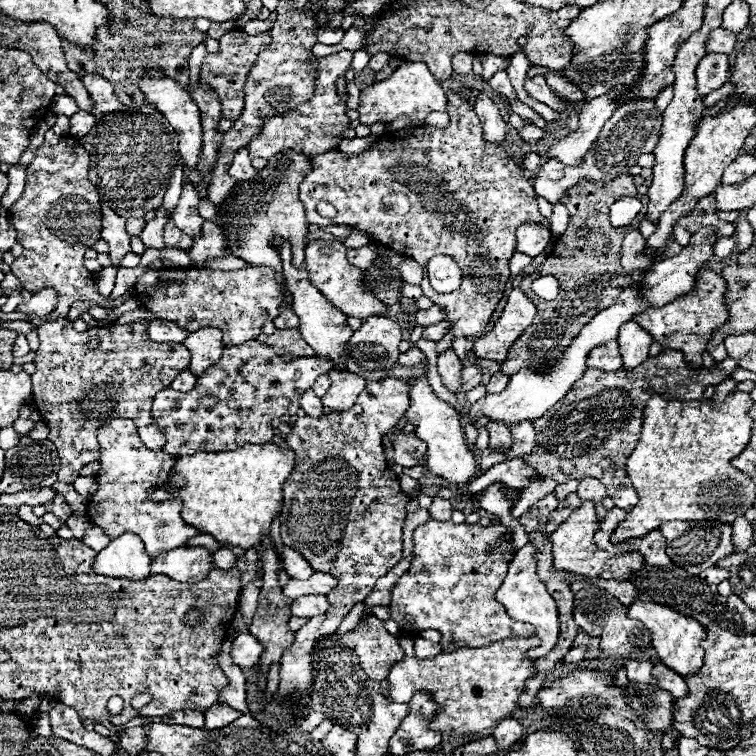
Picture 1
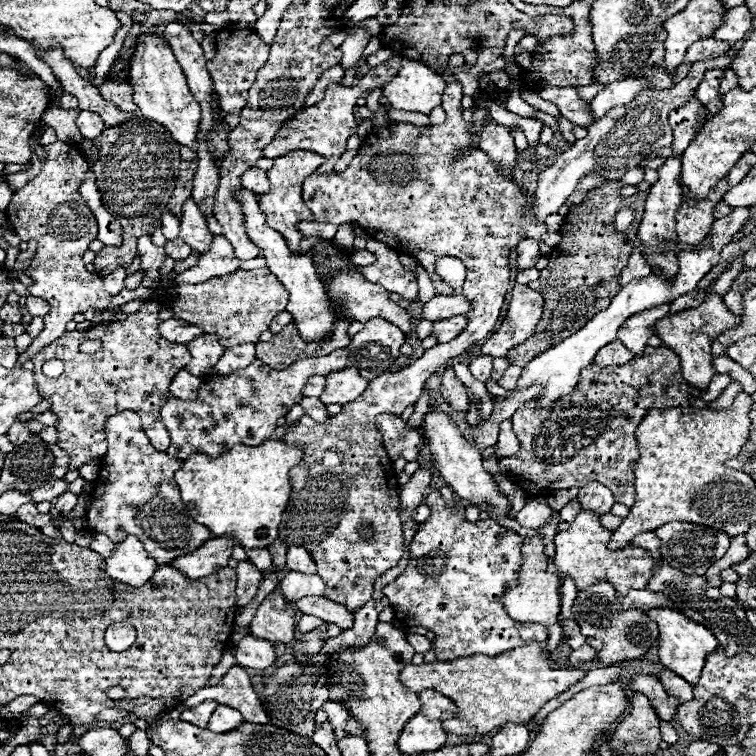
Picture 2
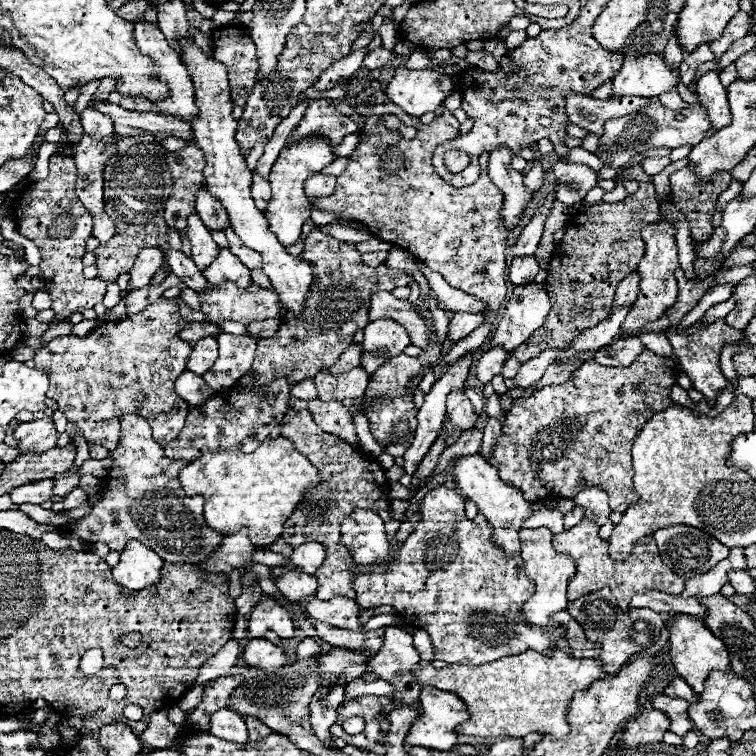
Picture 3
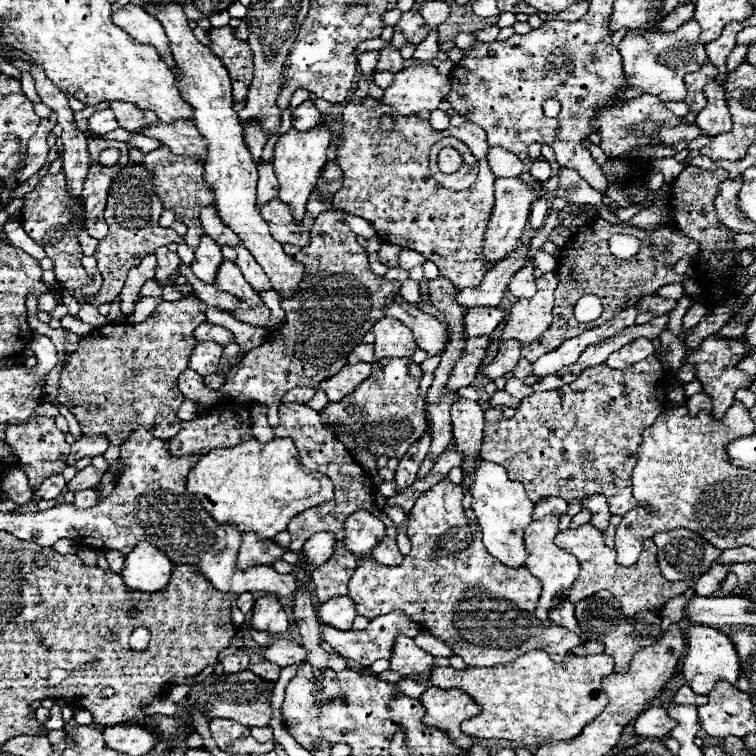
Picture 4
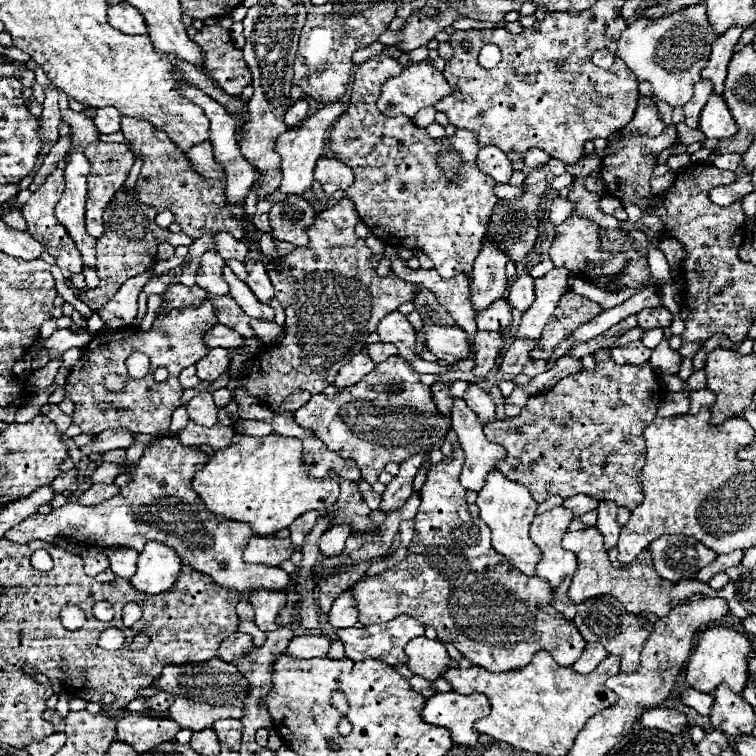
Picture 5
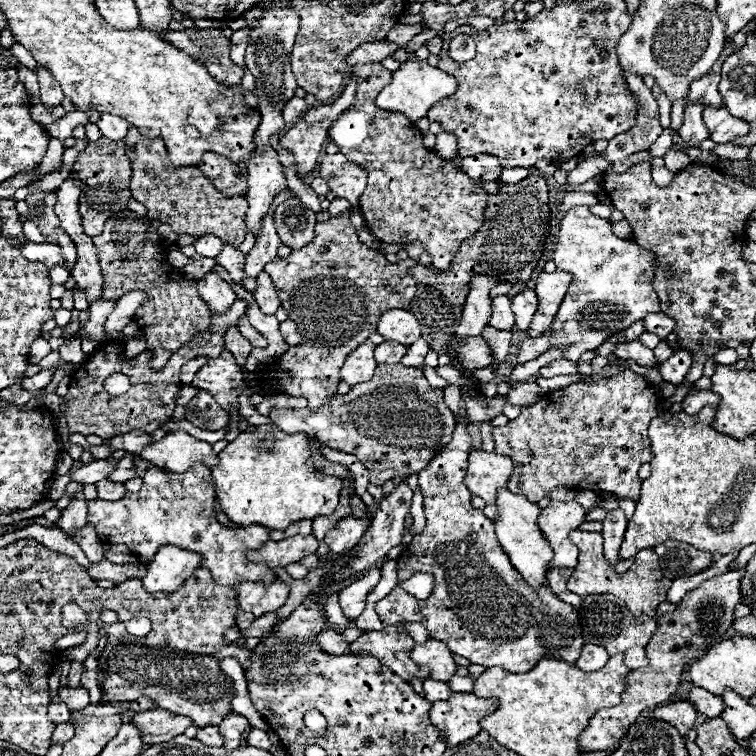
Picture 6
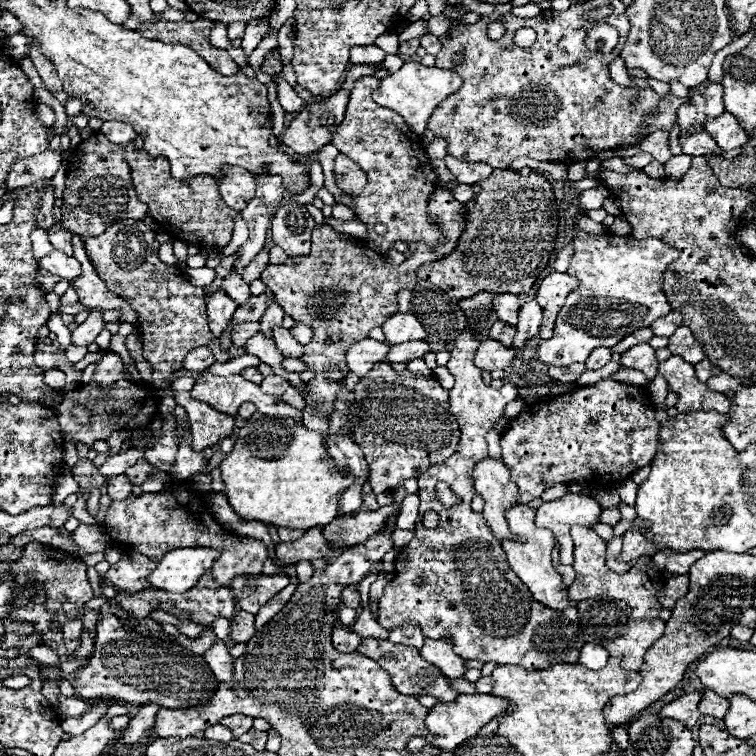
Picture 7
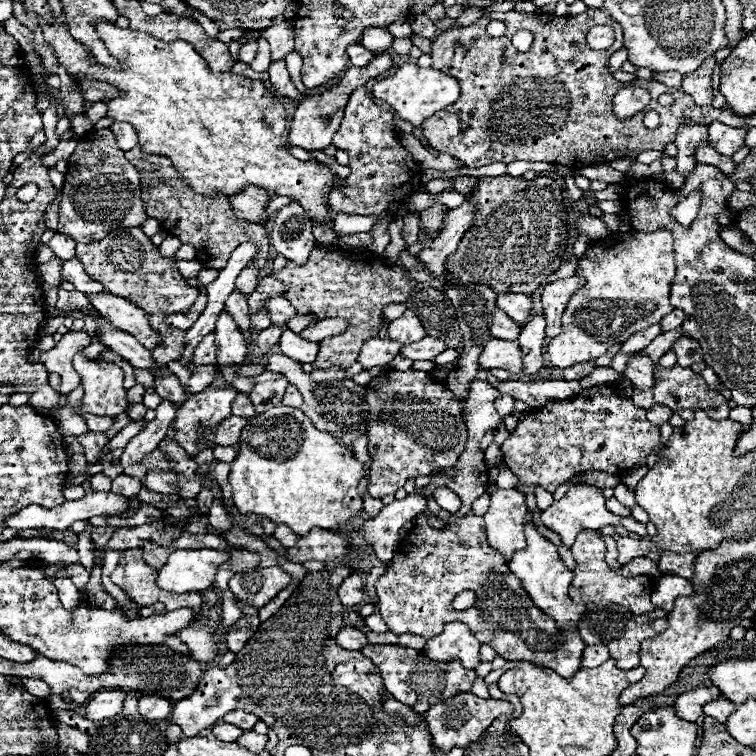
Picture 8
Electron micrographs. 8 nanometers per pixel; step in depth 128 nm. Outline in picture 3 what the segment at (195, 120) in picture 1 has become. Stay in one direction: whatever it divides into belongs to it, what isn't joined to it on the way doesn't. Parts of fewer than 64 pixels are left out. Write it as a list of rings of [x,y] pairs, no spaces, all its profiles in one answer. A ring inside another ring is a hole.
[[[144,18],[134,22],[134,40],[136,40],[136,46],[140,48],[140,52],[152,58],[152,62],[156,66],[156,78],[166,82],[168,88],[170,88],[170,94],[164,100],[152,102],[152,112],[164,114],[164,116],[174,116],[174,118],[184,120],[186,124],[192,124],[194,118],[198,116],[198,108],[196,108],[196,102],[194,102],[194,86],[192,86],[190,74],[188,74],[186,66],[182,64],[180,56],[170,48],[170,44],[166,42],[164,34],[156,26],[148,24]]]

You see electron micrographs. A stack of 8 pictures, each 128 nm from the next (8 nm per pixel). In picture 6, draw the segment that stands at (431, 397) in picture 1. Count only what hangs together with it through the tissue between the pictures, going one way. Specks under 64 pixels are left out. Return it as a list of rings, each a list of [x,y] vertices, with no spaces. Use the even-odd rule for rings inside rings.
[[[498,488],[496,510],[498,510],[498,518],[492,520],[496,526],[496,536],[498,536],[502,550],[510,558],[512,566],[524,576],[524,580],[532,588],[546,586],[546,566],[552,560],[552,548],[550,548],[548,540],[544,540],[542,532],[538,532],[540,530],[536,524],[538,514],[540,514],[538,504],[524,500],[524,496],[514,494],[508,488]]]

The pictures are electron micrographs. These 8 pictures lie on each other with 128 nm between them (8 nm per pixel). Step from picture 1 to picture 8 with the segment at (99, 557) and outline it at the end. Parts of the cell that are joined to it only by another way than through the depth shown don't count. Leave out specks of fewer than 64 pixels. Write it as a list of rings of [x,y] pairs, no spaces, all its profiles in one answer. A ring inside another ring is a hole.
[[[212,548],[174,550],[158,570],[156,584],[168,592],[204,592],[214,586],[218,566],[228,562],[228,554]]]

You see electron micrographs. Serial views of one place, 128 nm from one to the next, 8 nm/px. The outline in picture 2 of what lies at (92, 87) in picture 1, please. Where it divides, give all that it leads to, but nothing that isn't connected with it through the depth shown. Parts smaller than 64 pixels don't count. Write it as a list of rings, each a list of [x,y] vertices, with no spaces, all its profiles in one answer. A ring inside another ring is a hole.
[[[104,82],[98,86],[104,100],[114,102],[124,112],[134,112],[136,104],[132,102],[132,86],[130,84],[116,84],[116,82]]]

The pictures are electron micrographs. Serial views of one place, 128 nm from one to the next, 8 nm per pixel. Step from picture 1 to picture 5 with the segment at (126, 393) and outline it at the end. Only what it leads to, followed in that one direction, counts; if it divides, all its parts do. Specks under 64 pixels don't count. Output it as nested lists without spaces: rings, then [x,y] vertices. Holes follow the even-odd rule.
[[[204,300],[200,306],[188,306],[178,310],[168,310],[156,316],[152,328],[148,332],[140,332],[134,326],[118,328],[108,332],[108,328],[100,330],[84,348],[82,358],[76,362],[72,372],[64,384],[64,398],[76,404],[74,410],[74,424],[82,428],[84,434],[96,436],[108,428],[116,430],[130,430],[136,434],[168,434],[172,412],[182,404],[180,398],[184,390],[178,384],[178,374],[200,360],[206,352],[204,344],[204,328],[208,324],[216,324],[212,302]],[[132,352],[142,352],[150,358],[150,372],[142,380],[128,378],[126,358]],[[166,368],[168,378],[164,382],[154,380],[154,370]],[[108,374],[126,376],[126,384],[118,392],[110,392],[102,380]]]

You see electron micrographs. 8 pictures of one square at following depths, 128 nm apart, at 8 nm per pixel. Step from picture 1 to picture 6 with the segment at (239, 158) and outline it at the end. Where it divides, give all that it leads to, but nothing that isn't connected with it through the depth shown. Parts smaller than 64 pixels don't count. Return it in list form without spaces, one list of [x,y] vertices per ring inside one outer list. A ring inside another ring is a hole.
[[[290,198],[276,208],[274,224],[282,244],[300,250],[314,238],[316,212],[306,208],[298,198]]]

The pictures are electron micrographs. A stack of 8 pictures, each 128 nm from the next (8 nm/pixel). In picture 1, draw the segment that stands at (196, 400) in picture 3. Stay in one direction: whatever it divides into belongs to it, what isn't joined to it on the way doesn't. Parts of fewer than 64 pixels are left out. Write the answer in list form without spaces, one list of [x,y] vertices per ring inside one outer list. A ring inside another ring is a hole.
[[[190,370],[180,372],[180,376],[176,376],[170,384],[170,388],[178,390],[178,392],[190,392],[194,386],[196,386],[196,376]]]

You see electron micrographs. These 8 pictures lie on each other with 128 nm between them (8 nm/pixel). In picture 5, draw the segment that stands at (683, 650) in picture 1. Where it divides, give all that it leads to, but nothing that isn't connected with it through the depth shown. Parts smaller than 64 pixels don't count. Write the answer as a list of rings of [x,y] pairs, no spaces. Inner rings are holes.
[[[710,628],[698,634],[696,648],[686,662],[686,682],[700,692],[712,692],[718,684],[728,682],[734,692],[740,692],[748,680],[748,654],[752,652],[752,644],[748,636],[738,634],[728,628]]]

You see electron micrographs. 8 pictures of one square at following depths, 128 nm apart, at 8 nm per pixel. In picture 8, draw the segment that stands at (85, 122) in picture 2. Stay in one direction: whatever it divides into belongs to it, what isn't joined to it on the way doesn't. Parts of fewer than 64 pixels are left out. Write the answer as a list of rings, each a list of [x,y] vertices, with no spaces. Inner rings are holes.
[[[112,122],[112,124],[110,124],[110,130],[112,130],[112,134],[116,136],[118,148],[120,148],[122,152],[128,152],[128,150],[132,150],[132,148],[138,144],[136,130],[134,130],[132,124],[128,124],[128,122]]]

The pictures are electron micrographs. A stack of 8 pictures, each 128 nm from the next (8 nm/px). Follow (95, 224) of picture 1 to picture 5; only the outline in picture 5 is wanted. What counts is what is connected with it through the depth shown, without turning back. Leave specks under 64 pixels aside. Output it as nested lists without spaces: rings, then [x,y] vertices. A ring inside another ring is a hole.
[[[56,168],[56,170],[46,178],[46,182],[44,182],[36,192],[32,192],[30,200],[28,200],[28,202],[24,204],[24,208],[22,208],[22,216],[24,216],[24,220],[28,222],[28,234],[30,234],[34,240],[38,240],[40,244],[44,244],[46,252],[56,258],[56,264],[60,266],[64,278],[72,278],[74,274],[80,274],[84,266],[82,266],[82,258],[80,258],[80,252],[78,252],[74,240],[68,236],[68,232],[64,230],[64,226],[62,226],[62,224],[56,220],[56,216],[54,216],[54,206],[58,204],[62,192],[64,192],[64,172],[62,172],[60,168]]]

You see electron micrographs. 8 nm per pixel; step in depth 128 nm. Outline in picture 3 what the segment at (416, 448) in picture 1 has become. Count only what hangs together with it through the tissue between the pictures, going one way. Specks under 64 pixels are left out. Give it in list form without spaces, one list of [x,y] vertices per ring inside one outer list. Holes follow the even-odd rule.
[[[406,354],[394,356],[392,360],[388,360],[388,364],[384,364],[384,368],[380,368],[380,372],[370,376],[370,384],[366,388],[366,396],[372,398],[370,406],[364,410],[370,422],[370,430],[376,438],[376,442],[384,448],[386,454],[394,456],[394,458],[402,458],[404,452],[408,450],[408,446],[412,444],[412,436],[416,432],[416,408],[412,404],[412,396],[408,396],[408,392],[404,392],[406,382],[416,376],[416,372],[420,372],[422,364]]]

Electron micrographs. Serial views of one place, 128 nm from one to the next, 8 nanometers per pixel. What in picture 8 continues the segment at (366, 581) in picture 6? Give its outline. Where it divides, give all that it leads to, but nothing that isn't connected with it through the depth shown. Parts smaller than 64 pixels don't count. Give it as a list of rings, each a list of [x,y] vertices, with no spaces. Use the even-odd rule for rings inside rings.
[[[358,572],[348,576],[348,580],[344,580],[344,584],[338,588],[338,596],[346,608],[364,602],[364,584]]]

